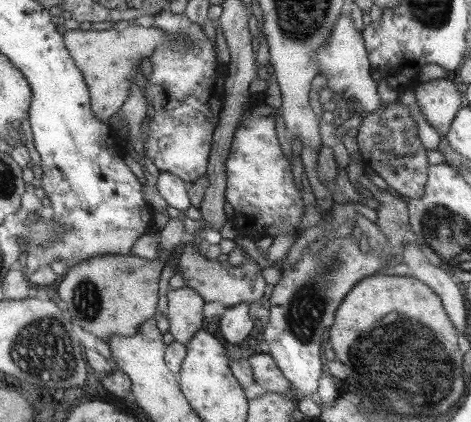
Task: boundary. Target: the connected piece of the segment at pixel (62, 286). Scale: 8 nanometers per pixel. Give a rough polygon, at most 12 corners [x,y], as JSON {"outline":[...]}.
{"outline":[[184,211],[158,256],[86,258],[54,289],[84,331],[131,336],[156,309],[160,269],[187,238]]}

